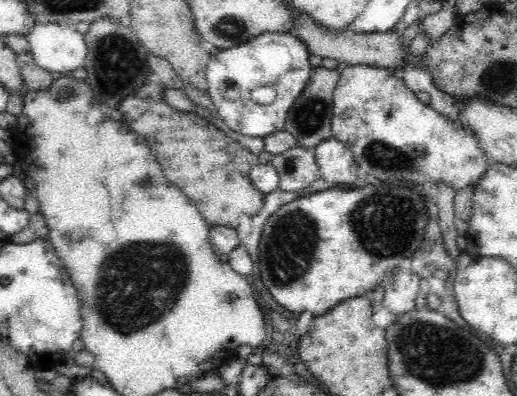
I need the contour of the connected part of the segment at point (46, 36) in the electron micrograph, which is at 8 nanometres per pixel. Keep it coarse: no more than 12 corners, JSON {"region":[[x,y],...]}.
{"region":[[36,24],[25,38],[54,75],[85,67],[86,40],[73,24]]}

